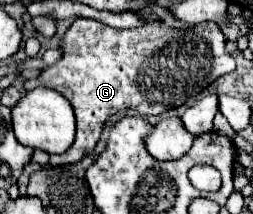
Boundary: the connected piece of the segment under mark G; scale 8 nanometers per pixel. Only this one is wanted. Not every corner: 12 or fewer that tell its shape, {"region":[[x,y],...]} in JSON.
{"region":[[77,18],[25,90],[63,94],[93,152],[105,122],[185,104],[235,70],[215,22]]}

